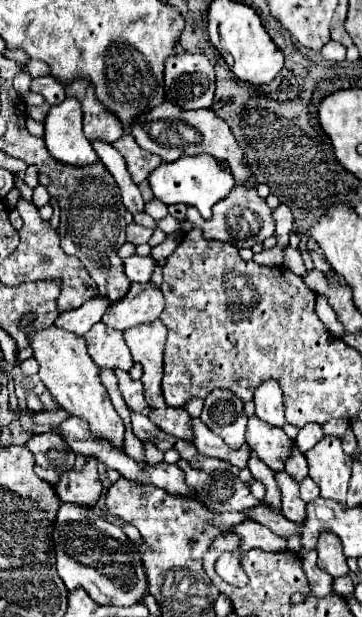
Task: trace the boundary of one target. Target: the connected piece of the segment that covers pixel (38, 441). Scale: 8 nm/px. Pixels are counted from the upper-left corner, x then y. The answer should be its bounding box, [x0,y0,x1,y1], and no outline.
[26,432,76,472]

